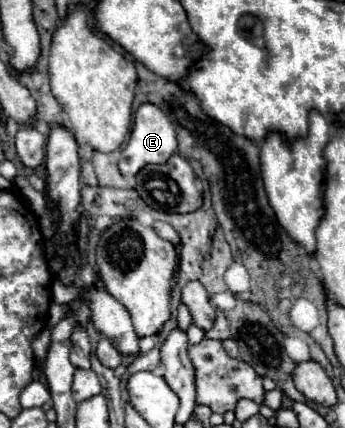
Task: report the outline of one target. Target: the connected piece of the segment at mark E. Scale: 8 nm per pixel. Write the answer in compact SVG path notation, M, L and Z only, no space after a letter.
M142 103L136 109L134 127L132 127L130 139L122 151L118 169L122 175L136 175L142 167L146 167L150 163L166 163L174 151L176 151L176 131L174 131L170 119L156 105Z

